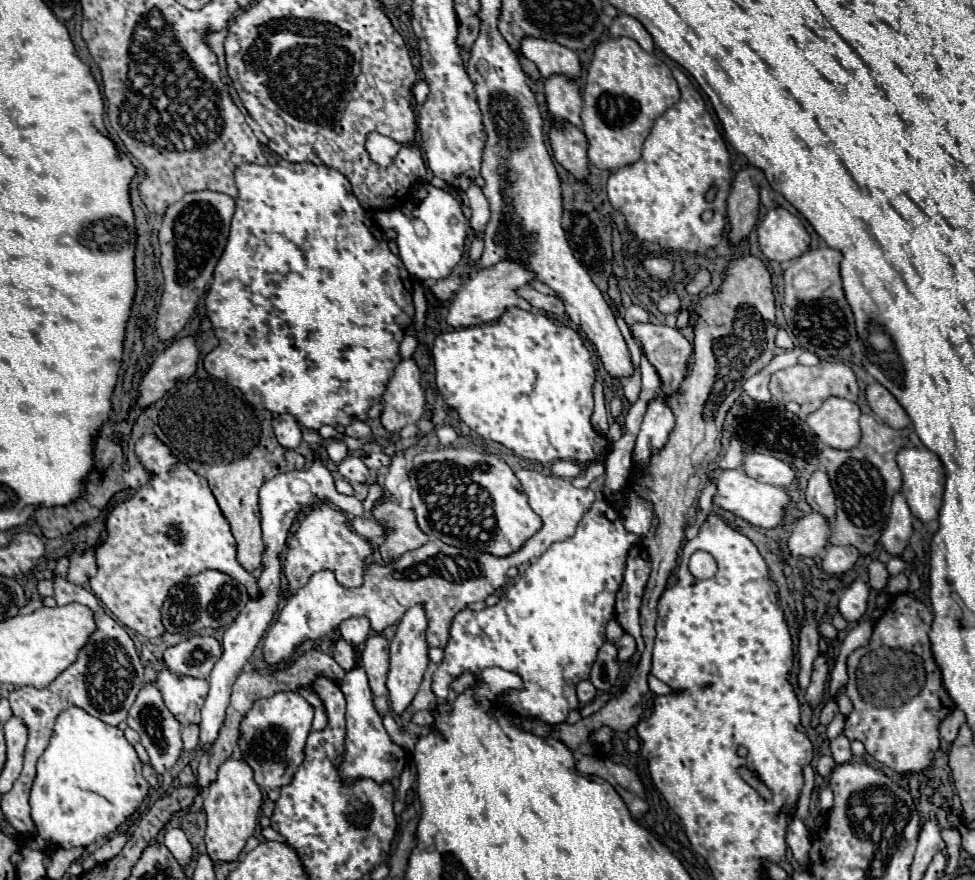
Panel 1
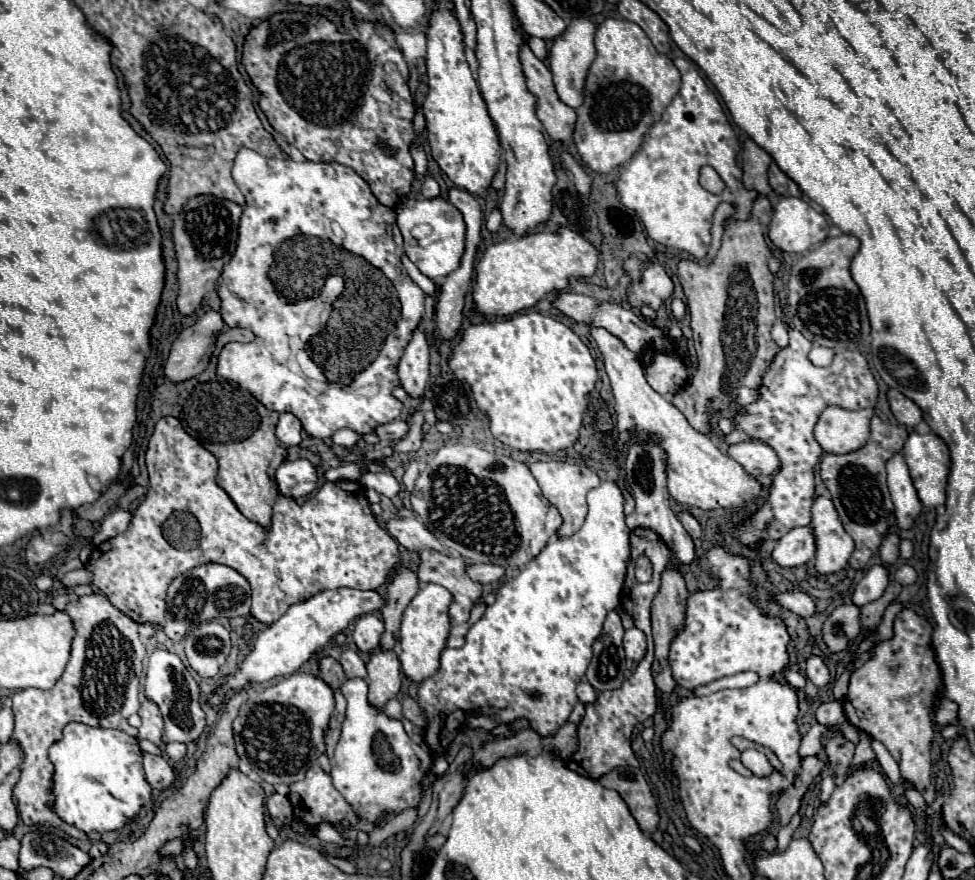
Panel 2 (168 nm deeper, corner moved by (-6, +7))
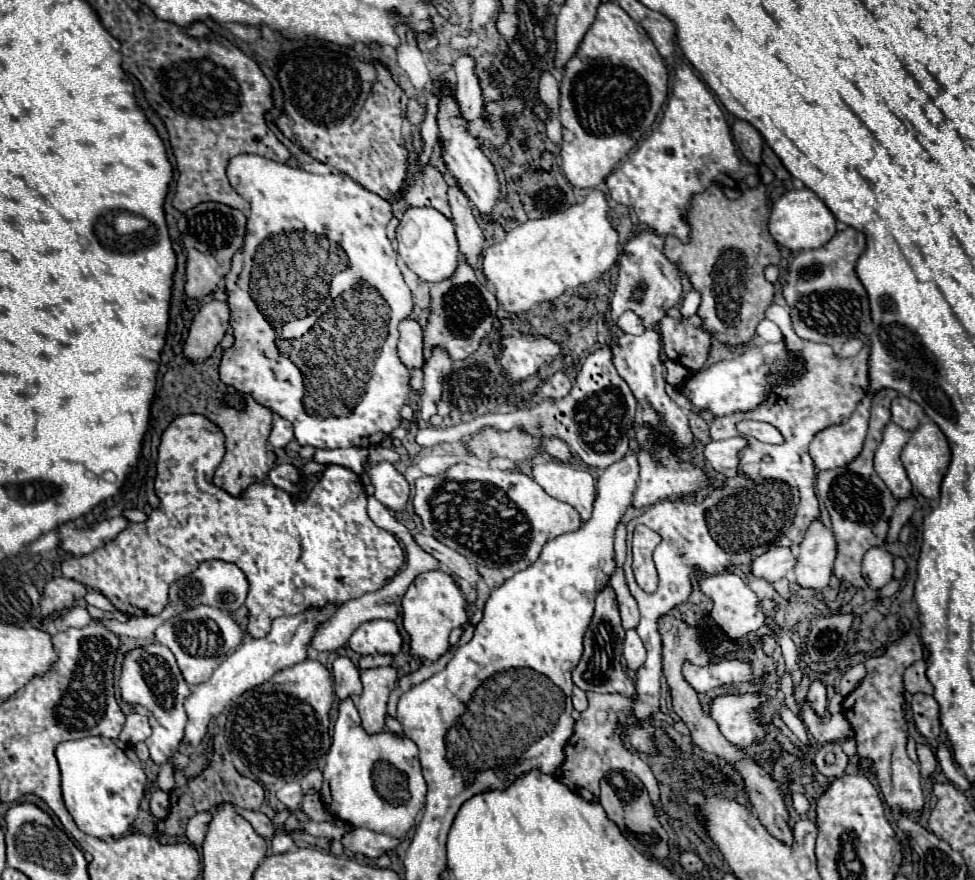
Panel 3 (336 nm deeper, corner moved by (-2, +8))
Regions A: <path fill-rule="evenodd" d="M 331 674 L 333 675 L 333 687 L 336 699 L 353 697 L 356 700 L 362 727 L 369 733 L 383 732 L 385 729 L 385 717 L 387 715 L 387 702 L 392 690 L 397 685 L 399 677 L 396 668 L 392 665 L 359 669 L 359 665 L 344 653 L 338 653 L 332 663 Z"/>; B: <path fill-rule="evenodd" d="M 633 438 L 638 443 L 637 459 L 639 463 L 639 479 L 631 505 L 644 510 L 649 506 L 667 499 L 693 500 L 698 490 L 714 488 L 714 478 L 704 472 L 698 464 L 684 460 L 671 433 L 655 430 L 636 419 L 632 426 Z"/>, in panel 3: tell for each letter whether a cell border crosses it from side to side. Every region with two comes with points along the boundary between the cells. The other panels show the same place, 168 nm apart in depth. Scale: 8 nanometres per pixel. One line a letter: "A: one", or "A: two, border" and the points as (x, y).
A: two, border (361, 669), (360, 681), (362, 688), (356, 699)
B: one

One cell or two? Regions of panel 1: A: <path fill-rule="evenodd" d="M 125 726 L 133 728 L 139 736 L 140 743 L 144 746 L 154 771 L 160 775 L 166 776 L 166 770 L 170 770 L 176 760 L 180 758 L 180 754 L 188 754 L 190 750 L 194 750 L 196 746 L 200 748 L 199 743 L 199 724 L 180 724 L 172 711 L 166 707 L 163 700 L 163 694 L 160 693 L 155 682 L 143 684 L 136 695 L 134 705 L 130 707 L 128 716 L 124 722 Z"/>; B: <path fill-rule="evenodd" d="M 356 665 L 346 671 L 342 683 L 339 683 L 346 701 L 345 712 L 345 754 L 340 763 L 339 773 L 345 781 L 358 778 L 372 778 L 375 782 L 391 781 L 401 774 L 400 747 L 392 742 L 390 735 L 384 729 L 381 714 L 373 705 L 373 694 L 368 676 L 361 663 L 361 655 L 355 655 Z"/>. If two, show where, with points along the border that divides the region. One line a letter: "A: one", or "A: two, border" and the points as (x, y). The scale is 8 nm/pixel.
A: two, border (183, 725), (180, 736), (182, 749), (185, 752)
B: one

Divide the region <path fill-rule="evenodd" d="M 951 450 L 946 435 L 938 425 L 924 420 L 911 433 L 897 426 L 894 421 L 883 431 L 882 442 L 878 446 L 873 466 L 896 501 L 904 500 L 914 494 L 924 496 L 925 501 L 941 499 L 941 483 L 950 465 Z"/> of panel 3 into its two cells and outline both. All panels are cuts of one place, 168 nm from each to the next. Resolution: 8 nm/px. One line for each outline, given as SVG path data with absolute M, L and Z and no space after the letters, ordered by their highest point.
M929 420L921 422L911 432L908 443L901 453L902 465L912 483L914 494L918 497L920 497L919 494L922 494L926 502L941 499L941 483L946 475L948 465L950 465L950 460L951 450L946 435L934 422Z
M890 421L883 431L882 442L873 459L875 473L886 483L896 501L914 495L912 483L901 461L902 449L908 443L910 436L909 431Z

